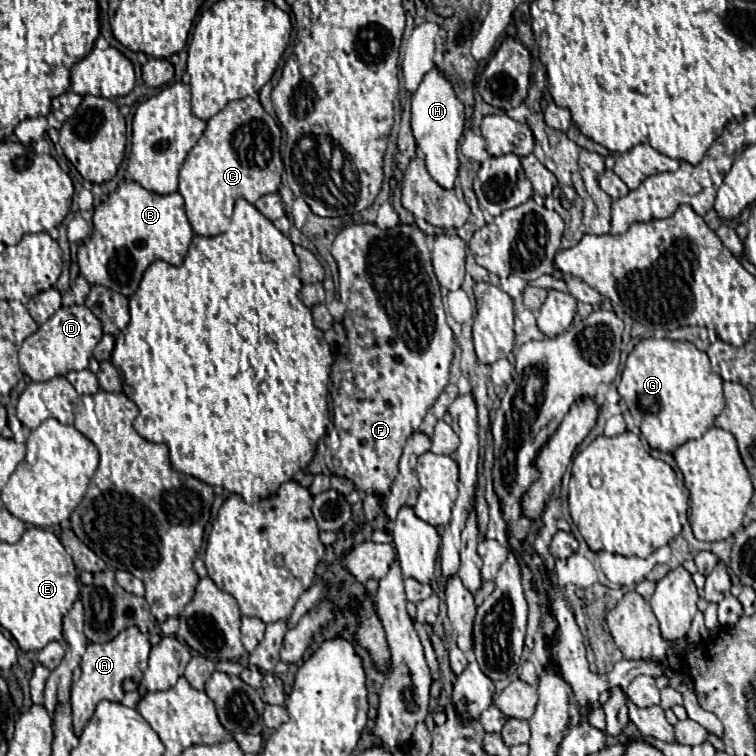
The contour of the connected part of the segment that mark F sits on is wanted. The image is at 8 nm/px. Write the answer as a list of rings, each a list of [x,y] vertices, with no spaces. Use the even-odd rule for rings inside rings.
[[[361,223],[361,225],[349,225],[345,229],[339,231],[339,235],[333,241],[333,249],[331,249],[337,267],[339,267],[339,301],[347,307],[345,315],[343,315],[343,325],[345,325],[345,333],[347,343],[339,348],[339,355],[335,357],[333,365],[331,365],[331,388],[330,394],[333,400],[333,423],[334,430],[325,436],[325,444],[329,449],[339,449],[345,447],[349,451],[349,461],[335,461],[333,473],[339,477],[347,477],[355,483],[355,487],[367,495],[377,495],[377,497],[385,497],[391,491],[391,483],[395,479],[397,471],[397,463],[403,451],[403,445],[407,441],[407,437],[419,427],[419,423],[425,419],[427,411],[431,409],[431,405],[437,401],[437,397],[441,395],[441,391],[447,387],[449,383],[449,365],[453,361],[453,351],[455,351],[455,339],[453,339],[453,331],[445,321],[445,309],[441,303],[441,287],[439,281],[433,273],[431,267],[431,253],[427,247],[427,235],[417,227],[417,225],[405,225],[399,223],[391,229],[379,229],[377,225],[371,223]]]

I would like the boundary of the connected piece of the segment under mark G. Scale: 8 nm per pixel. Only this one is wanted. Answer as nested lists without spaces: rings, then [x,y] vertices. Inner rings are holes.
[[[647,337],[629,353],[617,389],[651,449],[673,453],[685,441],[699,439],[713,427],[713,419],[725,407],[721,383],[723,379],[711,367],[707,353],[689,341]]]

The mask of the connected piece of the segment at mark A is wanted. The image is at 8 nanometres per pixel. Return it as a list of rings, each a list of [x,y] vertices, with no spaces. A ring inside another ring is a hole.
[[[125,629],[115,637],[115,641],[107,641],[107,645],[87,645],[87,651],[81,659],[81,679],[71,689],[71,707],[73,707],[73,727],[79,735],[87,721],[91,719],[95,707],[99,701],[121,701],[123,699],[123,681],[132,680],[140,683],[144,671],[147,669],[147,655],[149,655],[151,643],[145,633],[135,629]]]

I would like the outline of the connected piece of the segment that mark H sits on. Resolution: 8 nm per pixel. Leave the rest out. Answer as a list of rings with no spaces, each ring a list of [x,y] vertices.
[[[433,67],[423,77],[419,89],[411,99],[411,129],[419,149],[425,155],[429,175],[445,189],[451,189],[457,177],[457,169],[459,169],[457,147],[463,135],[463,125],[465,125],[463,103],[457,99],[453,85],[447,81],[447,77],[443,77],[443,73],[437,67]]]

